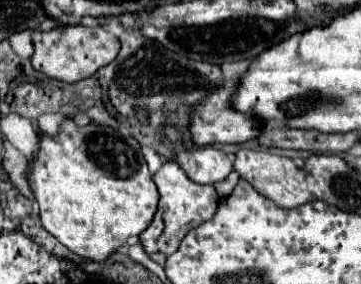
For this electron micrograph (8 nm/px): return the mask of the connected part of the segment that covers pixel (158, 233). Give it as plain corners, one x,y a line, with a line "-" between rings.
167,162
157,174
153,174
153,182
157,184
161,200
153,222
139,238
147,254
153,254
153,252
173,254
179,248
183,236
191,228
197,228
199,224
203,224
207,218
215,214
219,196
213,186
199,186
193,180
189,180
189,176
183,172
183,168
179,168
177,162

